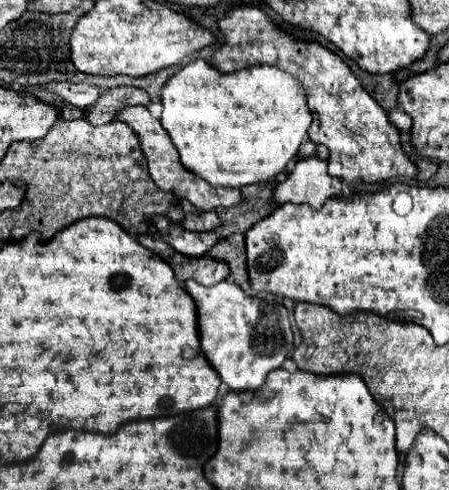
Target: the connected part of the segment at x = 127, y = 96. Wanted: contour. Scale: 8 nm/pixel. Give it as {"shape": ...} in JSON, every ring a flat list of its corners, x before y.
{"shape":[[124,86,124,88,104,90,96,106,88,108,88,122,102,126,118,120,118,112,122,112,122,108,148,106,148,104,150,104,150,96,142,88]]}

